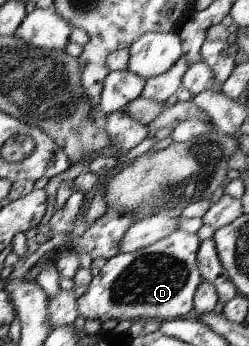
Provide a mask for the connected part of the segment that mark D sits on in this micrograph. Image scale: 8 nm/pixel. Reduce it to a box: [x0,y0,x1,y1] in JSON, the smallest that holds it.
[76,229,201,323]

